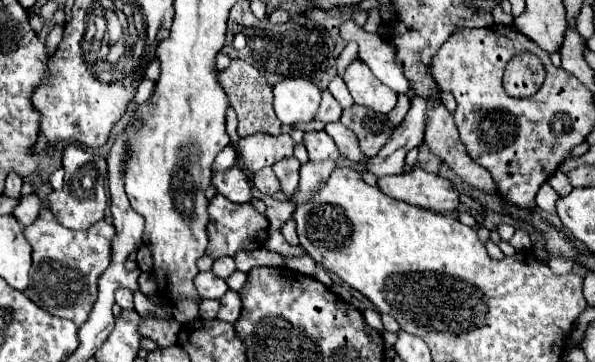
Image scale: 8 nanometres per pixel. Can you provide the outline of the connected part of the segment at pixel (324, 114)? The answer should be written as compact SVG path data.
M328 89L322 91L322 103L316 111L316 121L322 121L322 123L332 123L332 121L340 121L340 115L342 115L342 107L338 105L338 101L330 95Z

